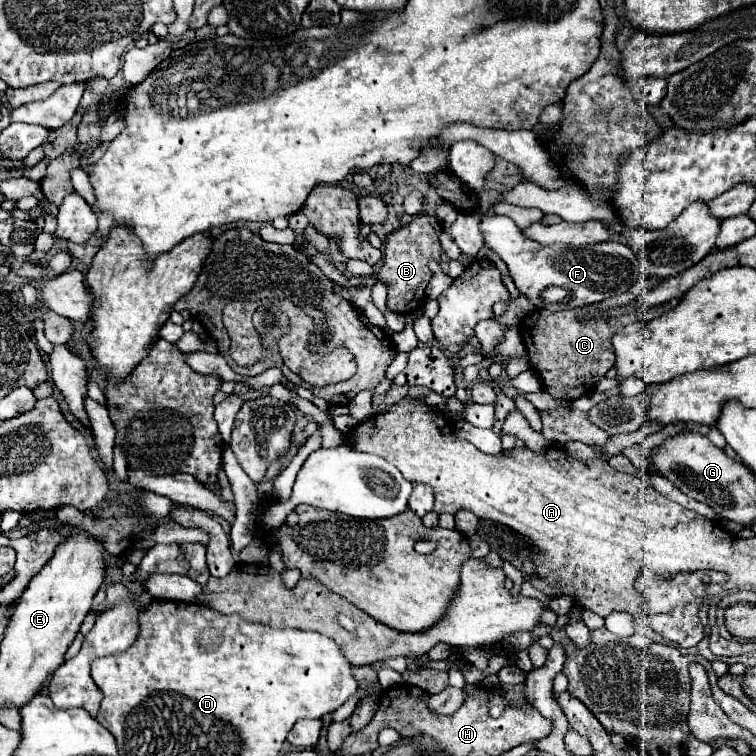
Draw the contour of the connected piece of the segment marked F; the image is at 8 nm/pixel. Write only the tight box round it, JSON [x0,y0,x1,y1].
[481,216,641,310]

